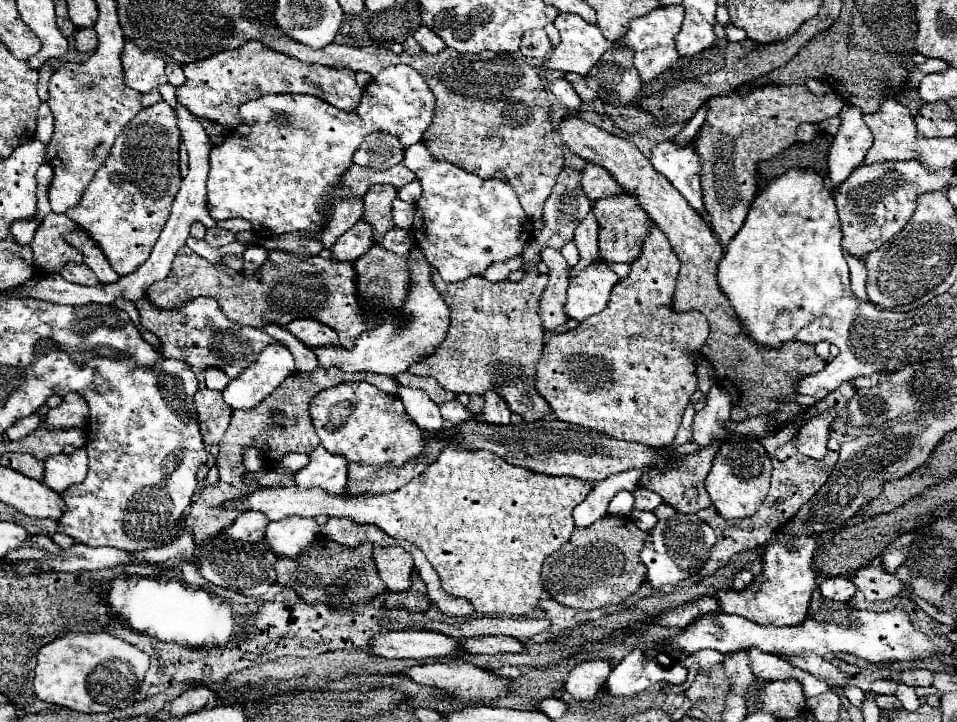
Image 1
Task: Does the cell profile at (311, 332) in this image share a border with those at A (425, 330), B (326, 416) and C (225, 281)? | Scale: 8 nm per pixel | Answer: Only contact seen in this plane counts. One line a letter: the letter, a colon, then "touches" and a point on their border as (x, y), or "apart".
A: touches (324, 345)
B: apart
C: touches (317, 321)

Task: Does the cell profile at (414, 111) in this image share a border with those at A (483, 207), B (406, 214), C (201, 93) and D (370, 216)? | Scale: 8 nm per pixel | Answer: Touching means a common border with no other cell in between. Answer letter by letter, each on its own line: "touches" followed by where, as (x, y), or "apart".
A: touches (389, 133)
B: apart
C: touches (298, 94)
D: touches (362, 207)

